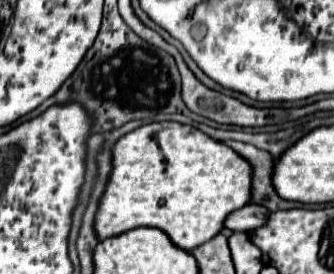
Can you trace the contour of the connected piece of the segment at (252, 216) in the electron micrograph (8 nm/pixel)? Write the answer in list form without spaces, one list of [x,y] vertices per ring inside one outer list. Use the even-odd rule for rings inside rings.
[[[247,203],[245,207],[237,209],[237,211],[231,211],[225,219],[225,229],[229,231],[253,231],[257,227],[261,227],[265,221],[267,221],[269,213],[265,207],[259,207],[259,205],[253,205],[253,203]]]

